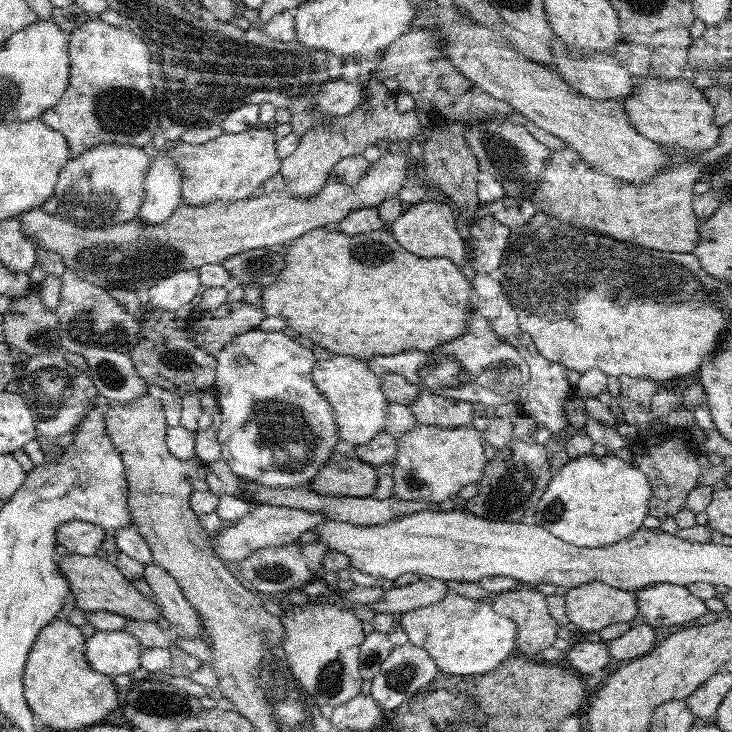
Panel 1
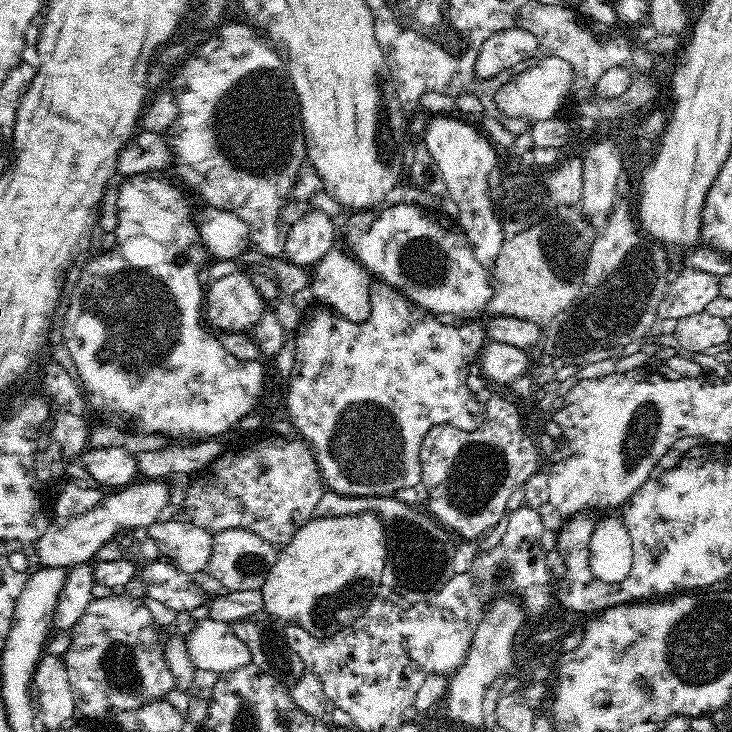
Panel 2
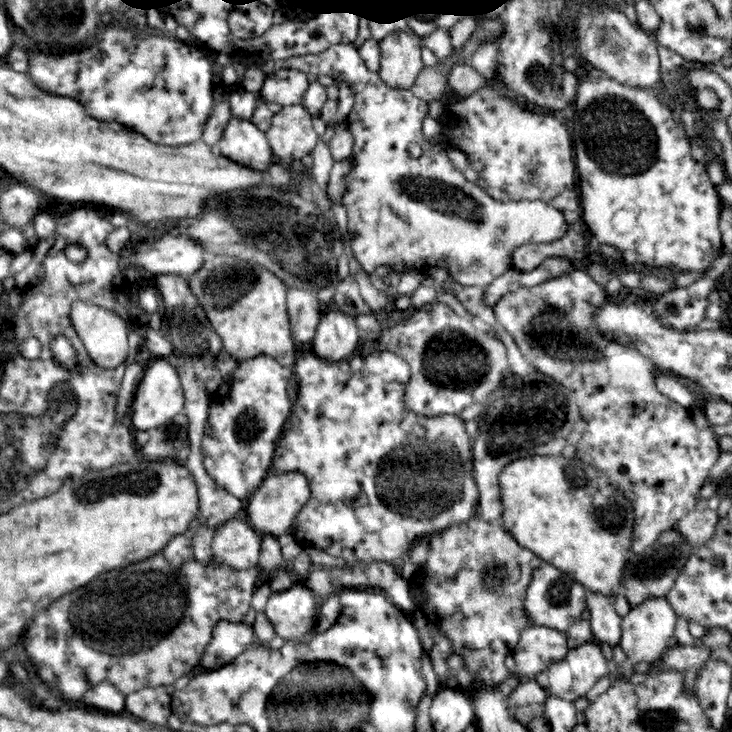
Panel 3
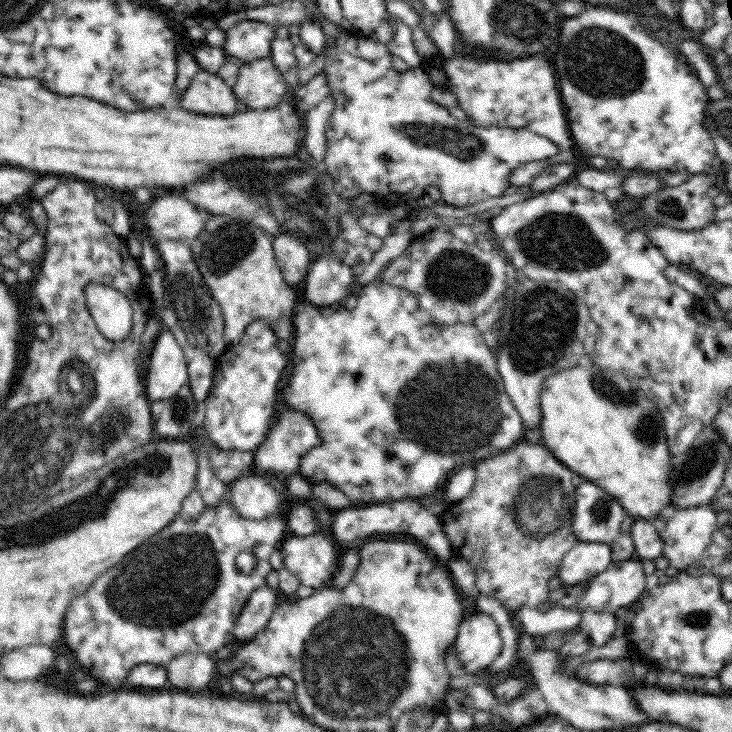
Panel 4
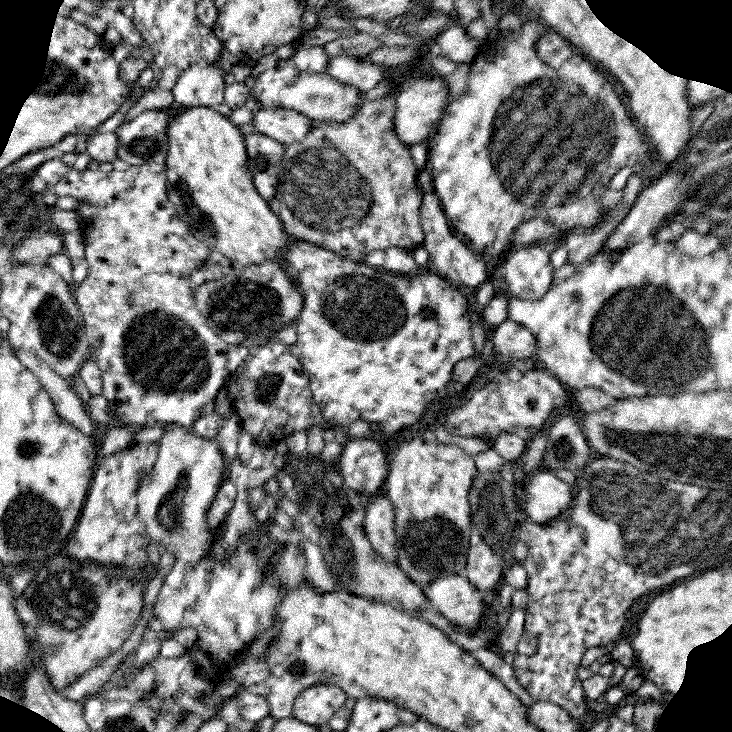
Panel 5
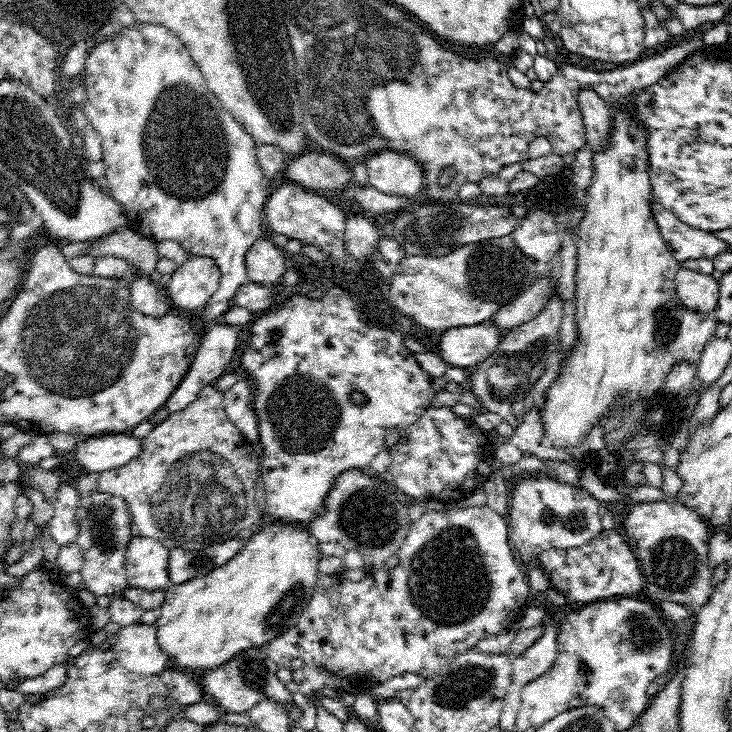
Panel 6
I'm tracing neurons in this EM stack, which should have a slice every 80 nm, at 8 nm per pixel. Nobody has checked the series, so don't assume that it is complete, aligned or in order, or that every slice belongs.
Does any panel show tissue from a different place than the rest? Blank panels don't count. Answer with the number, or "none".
1

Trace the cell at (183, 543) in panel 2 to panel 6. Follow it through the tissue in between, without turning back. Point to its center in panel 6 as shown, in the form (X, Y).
(148, 561)

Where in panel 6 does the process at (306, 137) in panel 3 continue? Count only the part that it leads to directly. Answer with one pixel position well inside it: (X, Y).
(699, 291)

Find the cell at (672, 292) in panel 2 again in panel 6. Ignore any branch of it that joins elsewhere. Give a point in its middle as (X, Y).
(686, 242)

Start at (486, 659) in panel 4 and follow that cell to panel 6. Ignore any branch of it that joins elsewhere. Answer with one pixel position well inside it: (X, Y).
(103, 454)

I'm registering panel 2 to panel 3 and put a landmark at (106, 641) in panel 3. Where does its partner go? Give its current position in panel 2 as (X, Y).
(227, 111)

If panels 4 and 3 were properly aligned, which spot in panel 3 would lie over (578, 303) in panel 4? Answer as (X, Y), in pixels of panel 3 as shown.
(568, 401)

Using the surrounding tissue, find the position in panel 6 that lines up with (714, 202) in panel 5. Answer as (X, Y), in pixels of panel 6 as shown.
(54, 156)

